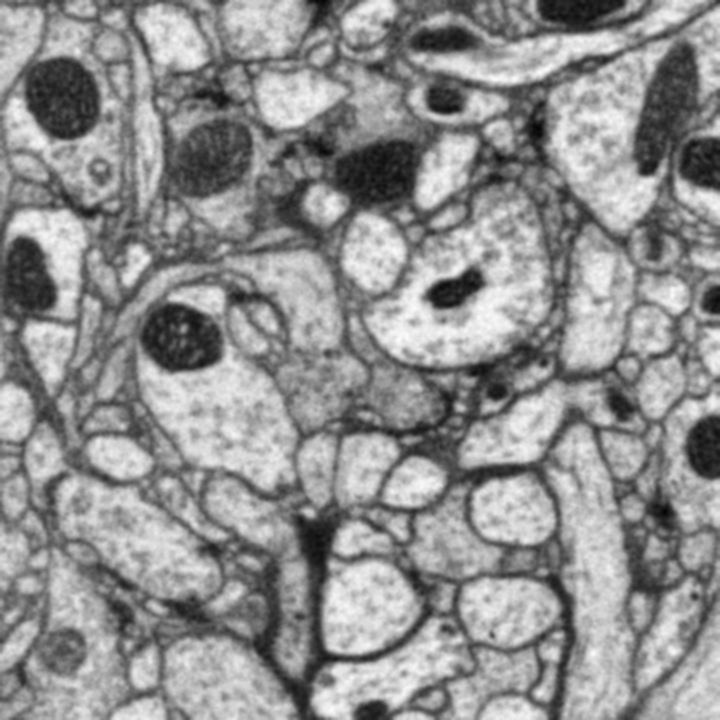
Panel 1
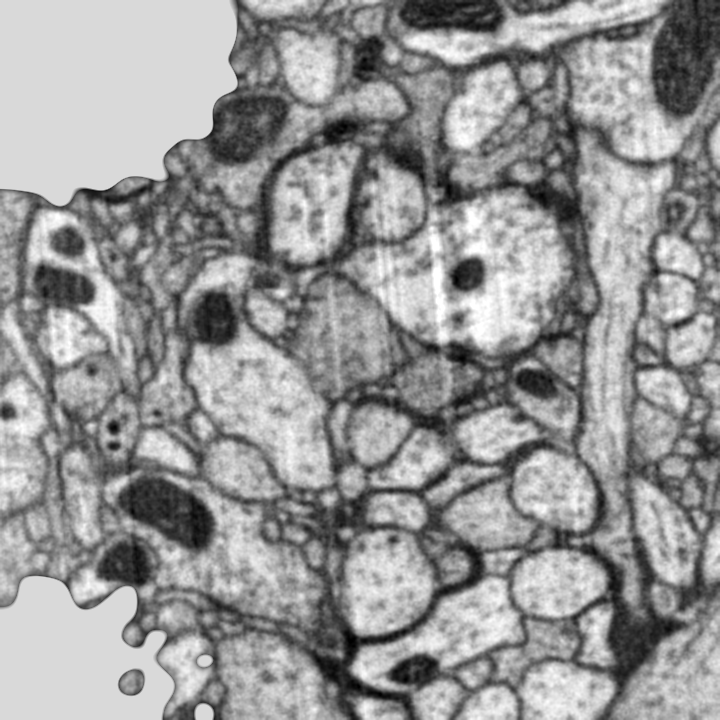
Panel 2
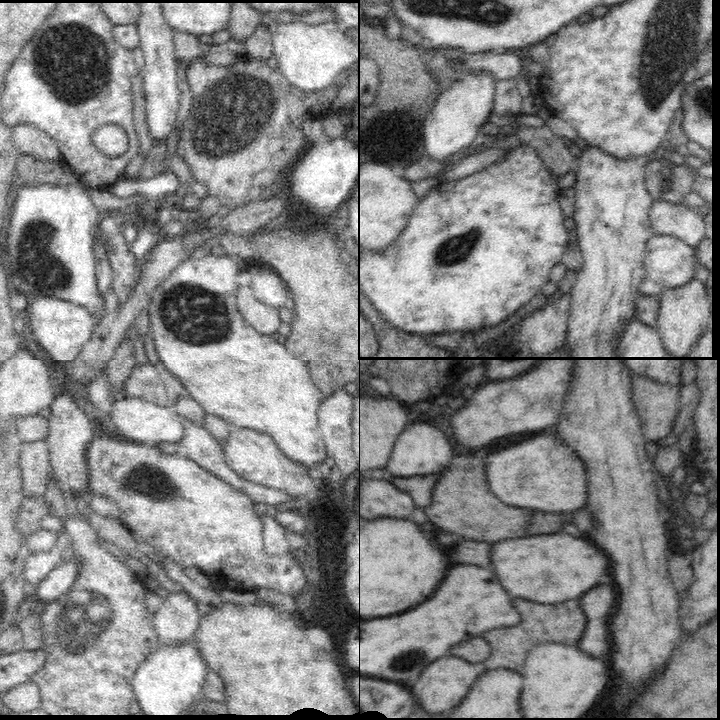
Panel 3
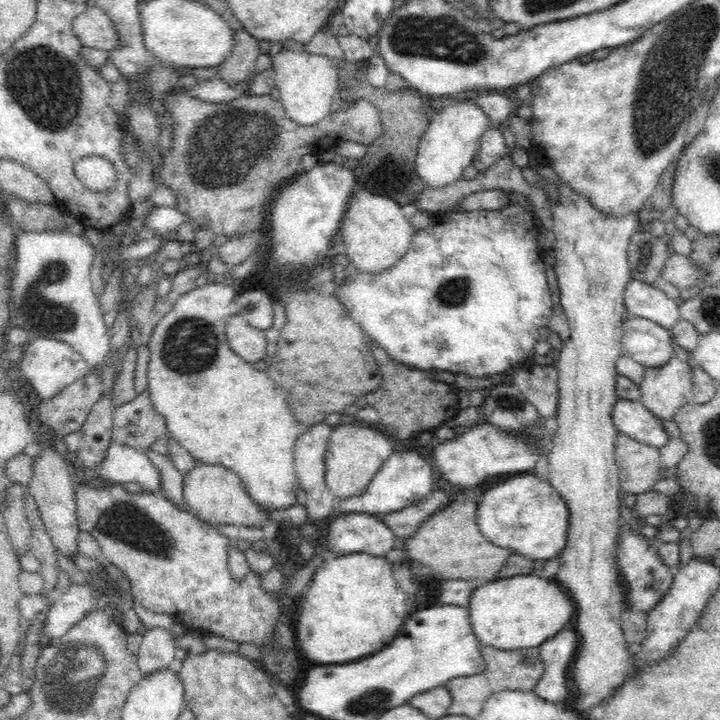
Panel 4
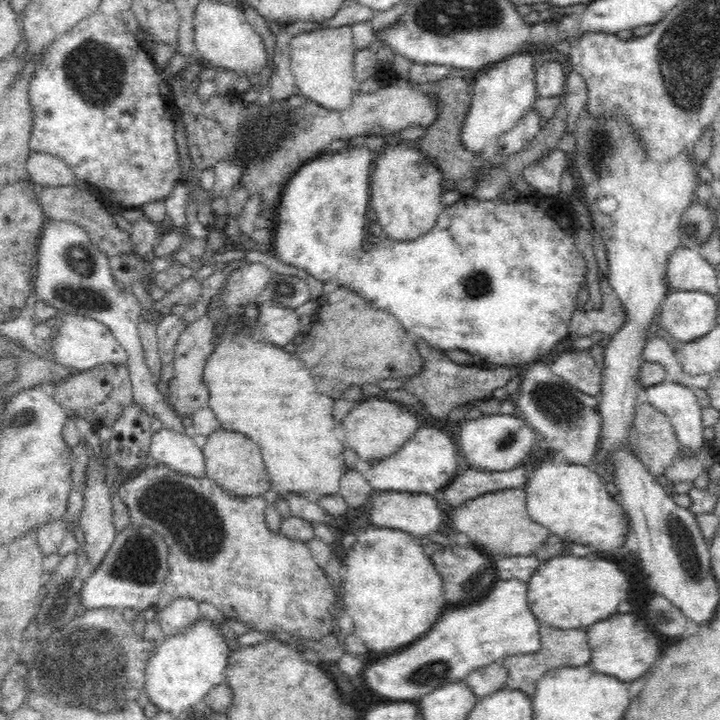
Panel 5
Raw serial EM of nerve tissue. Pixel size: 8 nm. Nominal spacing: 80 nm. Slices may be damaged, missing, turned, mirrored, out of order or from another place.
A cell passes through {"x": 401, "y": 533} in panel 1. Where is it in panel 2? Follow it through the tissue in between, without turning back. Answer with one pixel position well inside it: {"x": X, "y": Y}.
{"x": 464, "y": 476}

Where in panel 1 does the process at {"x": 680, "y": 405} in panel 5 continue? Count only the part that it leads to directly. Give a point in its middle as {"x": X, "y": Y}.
{"x": 521, "y": 435}

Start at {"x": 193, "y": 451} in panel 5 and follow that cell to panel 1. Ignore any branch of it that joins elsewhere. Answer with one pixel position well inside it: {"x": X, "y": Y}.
{"x": 118, "y": 458}

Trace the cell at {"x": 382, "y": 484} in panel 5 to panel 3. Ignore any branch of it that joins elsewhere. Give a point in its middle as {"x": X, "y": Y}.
{"x": 424, "y": 450}

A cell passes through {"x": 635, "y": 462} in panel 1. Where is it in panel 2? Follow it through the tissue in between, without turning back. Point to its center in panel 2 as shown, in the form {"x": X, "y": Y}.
{"x": 656, "y": 433}

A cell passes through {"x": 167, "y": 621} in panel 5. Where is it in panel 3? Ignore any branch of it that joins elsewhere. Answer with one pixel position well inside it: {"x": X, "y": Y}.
{"x": 177, "y": 620}

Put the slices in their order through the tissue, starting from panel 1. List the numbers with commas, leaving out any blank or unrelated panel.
1, 3, 4, 2, 5

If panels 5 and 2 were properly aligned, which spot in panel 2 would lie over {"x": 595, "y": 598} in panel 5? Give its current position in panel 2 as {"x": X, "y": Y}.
{"x": 588, "y": 588}

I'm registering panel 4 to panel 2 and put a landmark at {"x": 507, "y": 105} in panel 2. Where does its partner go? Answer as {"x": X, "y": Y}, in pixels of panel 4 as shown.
{"x": 479, "y": 132}

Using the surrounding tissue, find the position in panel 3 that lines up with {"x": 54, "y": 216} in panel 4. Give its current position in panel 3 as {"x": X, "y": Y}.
{"x": 58, "y": 178}

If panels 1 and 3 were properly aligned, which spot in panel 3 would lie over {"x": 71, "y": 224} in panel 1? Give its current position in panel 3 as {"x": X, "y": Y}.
{"x": 80, "y": 196}

